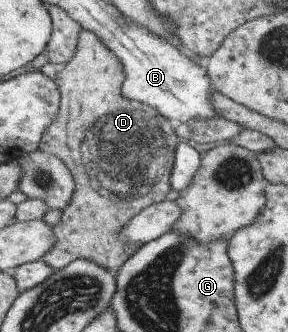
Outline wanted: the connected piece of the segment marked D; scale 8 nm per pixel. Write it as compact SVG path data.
M82 28L81 36L78 39L78 51L75 52L74 58L65 67L58 69L56 81L61 89L62 108L59 112L59 119L55 120L50 128L46 131L42 137L42 144L40 149L44 152L51 152L56 156L59 156L70 167L70 170L74 174L74 180L76 181L76 190L74 191L73 199L70 201L68 208L65 210L61 223L54 226L54 230L57 236L55 247L47 253L43 259L56 270L66 268L71 262L77 261L81 258L89 258L92 262L98 263L106 270L113 272L117 275L118 271L130 260L130 257L137 253L142 245L134 247L133 244L128 244L125 240L121 239L120 231L122 232L128 223L145 208L152 206L153 204L160 204L165 202L167 195L171 193L172 186L172 169L174 168L176 149L183 140L177 137L175 133L176 124L171 121L170 117L163 116L155 107L145 105L143 102L137 100L130 100L122 90L124 81L126 80L127 72L124 68L123 62L116 56L116 53L110 49L107 44L104 44L102 37L92 32L91 30Z

